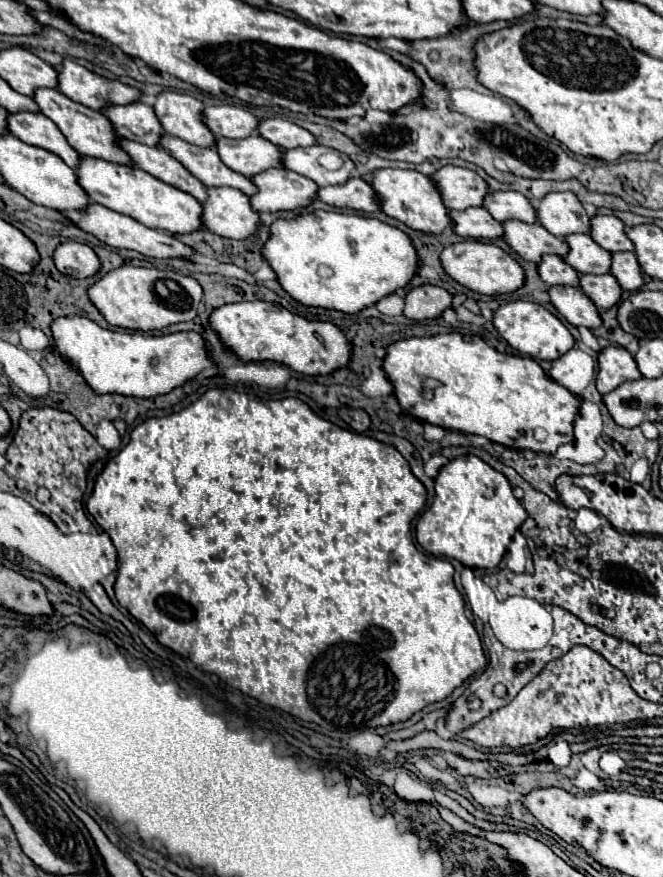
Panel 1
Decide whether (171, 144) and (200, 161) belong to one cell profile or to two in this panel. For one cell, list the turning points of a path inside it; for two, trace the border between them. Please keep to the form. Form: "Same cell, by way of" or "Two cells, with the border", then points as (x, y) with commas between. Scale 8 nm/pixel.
Same cell, by way of (194, 159)

